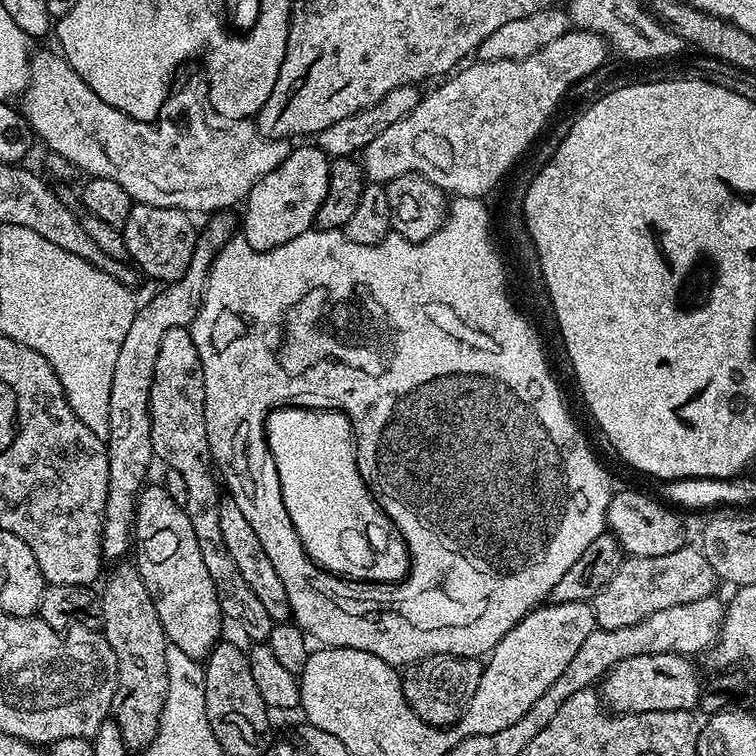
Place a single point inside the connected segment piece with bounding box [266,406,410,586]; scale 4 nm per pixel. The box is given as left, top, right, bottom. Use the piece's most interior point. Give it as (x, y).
(344, 530)

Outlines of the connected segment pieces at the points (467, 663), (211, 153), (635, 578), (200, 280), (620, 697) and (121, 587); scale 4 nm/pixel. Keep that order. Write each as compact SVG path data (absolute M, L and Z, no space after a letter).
M431 656L403 669L400 685L408 705L422 718L424 724L445 729L459 720L468 709L474 690L478 690L482 664L479 659L466 656Z
M53 50L53 52L40 52L31 57L29 66L28 66L28 84L25 86L22 95L19 97L18 100L18 108L19 111L22 113L25 120L27 120L28 124L33 130L33 133L37 137L40 136L42 139L44 139L44 144L46 147L49 148L49 153L55 154L57 156L61 156L67 164L69 164L73 169L81 168L82 171L85 173L83 174L85 177L91 178L94 176L97 176L98 178L110 178L114 182L118 182L118 186L122 186L122 190L126 190L126 194L130 194L130 198L133 200L133 202L138 204L149 204L150 206L162 206L163 208L177 208L178 210L182 210L183 212L189 213L189 214L197 214L196 212L208 212L207 214L216 214L219 213L221 210L228 210L228 207L231 206L231 204L239 205L241 202L247 201L248 195L250 194L250 190L253 186L257 184L258 181L263 178L266 174L270 174L270 170L274 170L278 165L283 162L284 159L287 158L288 155L291 154L293 145L289 143L288 140L267 140L266 137L260 135L259 132L256 130L255 123L251 119L247 120L237 120L235 123L233 123L231 126L224 126L228 128L221 128L221 126L217 126L215 123L209 122L208 125L206 125L206 130L210 130L210 142L196 142L196 144L190 144L188 146L188 124L186 122L182 122L182 128L180 128L180 136L178 138L174 137L168 137L162 134L160 128L158 126L155 126L154 124L147 122L145 120L135 120L134 118L130 118L126 113L124 113L122 110L118 110L114 106L110 106L106 102L102 102L102 98L98 98L98 94L94 94L94 90L90 90L90 86L86 86L86 82L82 82L82 78L74 69L71 68L71 66L68 64L68 61L64 59L63 55L59 51Z
M685 546L674 550L674 554L658 554L658 558L642 558L641 556L628 556L618 566L614 578L606 582L602 590L590 601L592 613L596 619L597 628L618 630L624 626L634 626L650 614L658 614L658 610L670 610L670 606L682 606L686 602L698 602L698 598L706 598L717 591L718 577L715 570L706 562L703 552L696 546Z
M216 214L205 226L204 232L199 233L198 243L194 254L190 258L190 266L182 278L165 283L164 288L157 296L152 296L148 301L141 303L134 314L134 322L130 322L130 330L126 330L126 339L118 350L118 358L114 362L114 378L110 378L110 416L106 443L108 445L108 493L106 494L106 506L104 507L104 525L102 526L102 538L100 539L100 551L105 561L119 561L129 555L134 544L134 525L136 523L136 502L149 479L148 467L154 464L152 455L152 439L150 438L150 410L148 409L148 395L154 376L154 361L158 358L158 349L162 346L162 338L166 330L175 328L188 328L200 309L200 302L204 297L204 286L208 281L208 272L220 248L226 246L226 242L232 239L234 229L232 220L228 214Z
M674 652L642 654L638 658L626 658L618 662L604 675L602 700L613 713L622 712L686 712L695 709L700 702L702 681L696 677L696 668L689 657Z
M120 562L113 568L116 569L109 574L108 581L107 576L103 581L104 589L98 592L102 635L110 642L110 650L114 650L116 659L116 693L110 719L121 731L127 751L139 754L158 734L160 715L166 702L166 650L170 645L164 637L162 622L158 622L150 590L146 590L146 582L142 582L142 574L135 563Z

